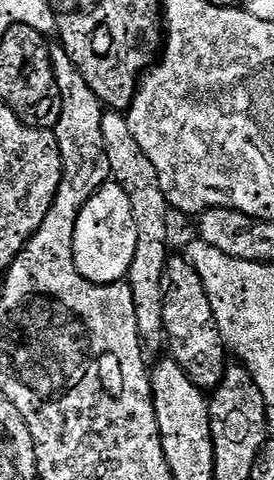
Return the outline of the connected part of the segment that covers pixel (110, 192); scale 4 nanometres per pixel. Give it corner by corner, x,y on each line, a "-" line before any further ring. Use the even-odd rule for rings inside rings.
114,183
102,185
85,203
75,228
75,266
86,281
98,285
122,282
133,263
133,251
137,251
137,227
133,223
133,207
129,207
129,195

